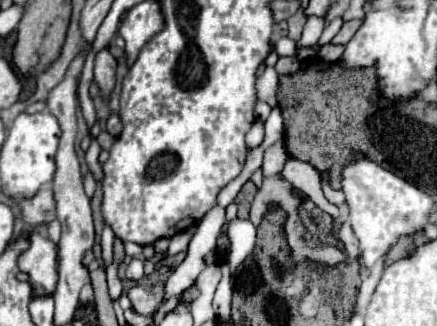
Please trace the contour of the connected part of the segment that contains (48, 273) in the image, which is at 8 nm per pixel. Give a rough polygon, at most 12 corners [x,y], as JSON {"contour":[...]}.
{"contour":[[33,233],[19,257],[33,295],[51,295],[57,283],[57,251]]}

